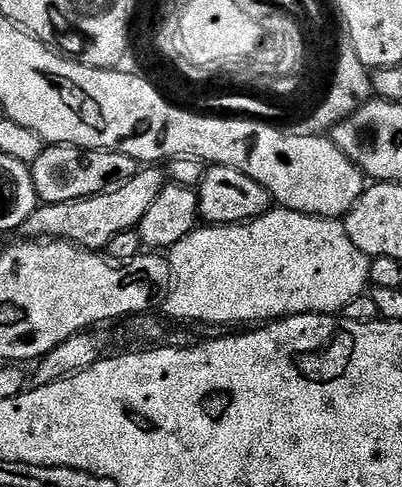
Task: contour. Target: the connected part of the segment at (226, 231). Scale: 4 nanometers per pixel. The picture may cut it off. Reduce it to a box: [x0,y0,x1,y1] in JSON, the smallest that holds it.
[163,207,370,326]

